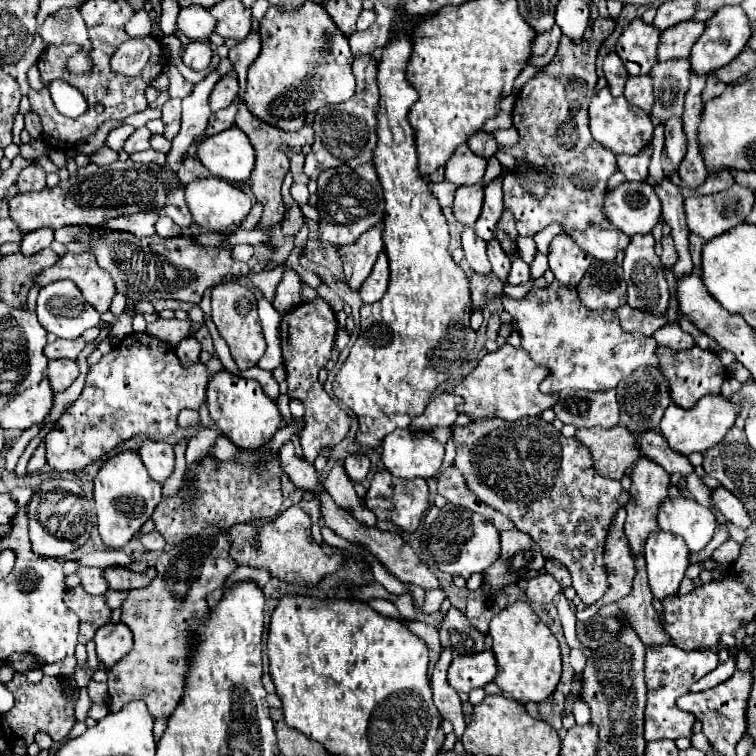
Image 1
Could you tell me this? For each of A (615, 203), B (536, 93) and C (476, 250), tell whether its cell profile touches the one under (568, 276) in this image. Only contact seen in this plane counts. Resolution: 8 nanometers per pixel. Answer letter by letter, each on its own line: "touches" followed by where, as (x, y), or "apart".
A: apart
B: touches (578, 245)
C: apart

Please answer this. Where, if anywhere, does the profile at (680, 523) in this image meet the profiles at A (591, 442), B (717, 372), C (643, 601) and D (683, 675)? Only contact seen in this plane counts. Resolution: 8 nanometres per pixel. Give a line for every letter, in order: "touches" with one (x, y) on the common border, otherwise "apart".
A: apart
B: apart
C: apart
D: apart

